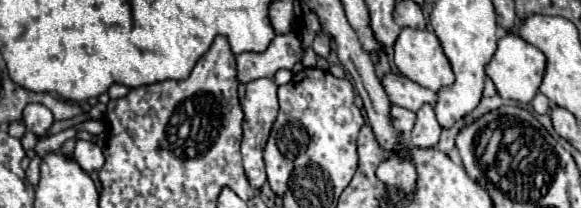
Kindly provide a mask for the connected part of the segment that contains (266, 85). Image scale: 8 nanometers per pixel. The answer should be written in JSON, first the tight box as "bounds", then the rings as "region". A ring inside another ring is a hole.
{"bounds":[242,78,278,188],"region":[[[258,78],[246,84],[246,96],[242,100],[242,110],[244,110],[244,122],[242,122],[242,130],[244,130],[244,138],[242,138],[242,160],[244,160],[244,170],[246,170],[246,178],[250,182],[252,188],[260,188],[266,182],[266,172],[264,172],[264,160],[262,160],[262,152],[264,152],[264,144],[270,136],[270,128],[276,120],[278,114],[278,98],[276,98],[276,84],[272,78]]]}

